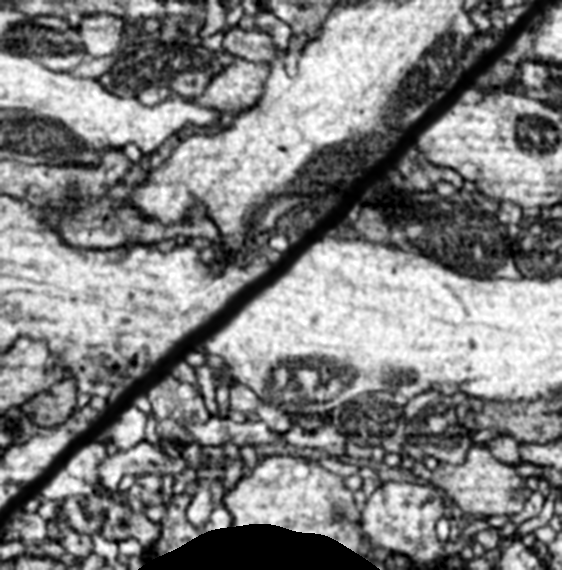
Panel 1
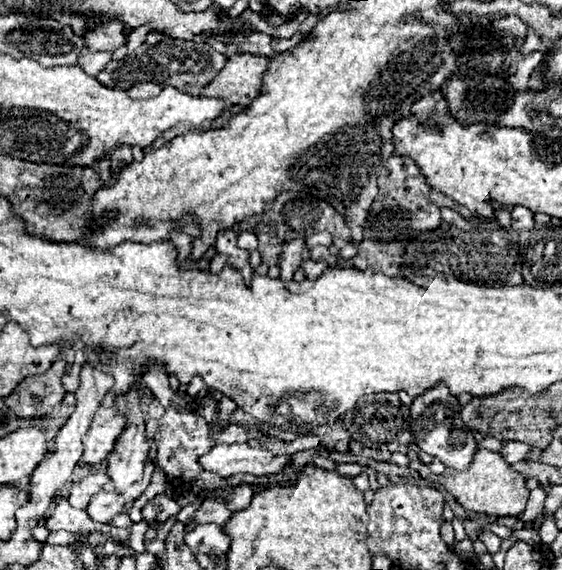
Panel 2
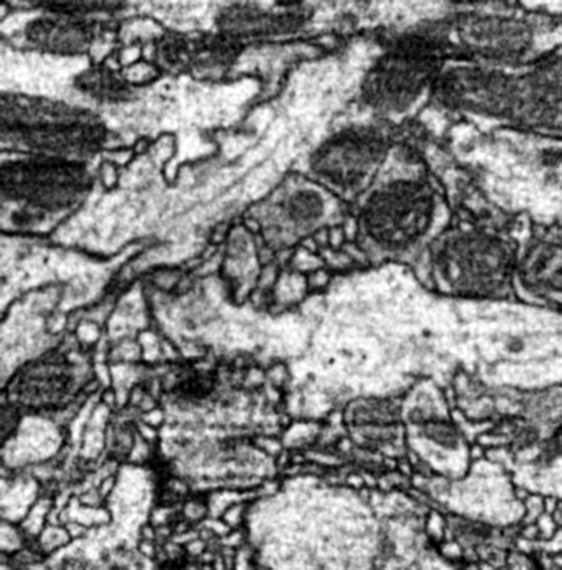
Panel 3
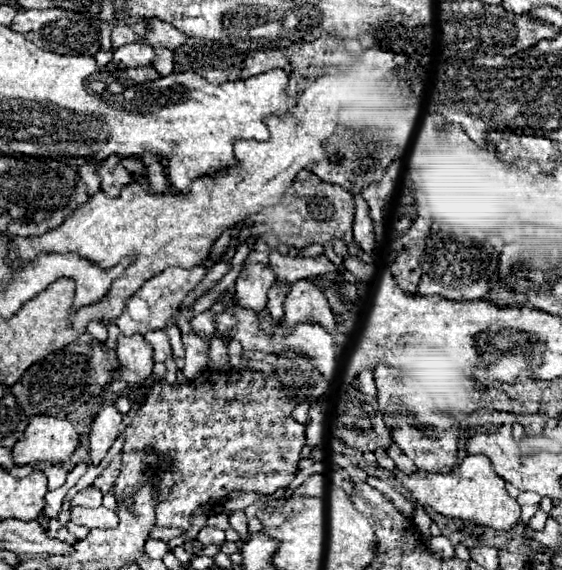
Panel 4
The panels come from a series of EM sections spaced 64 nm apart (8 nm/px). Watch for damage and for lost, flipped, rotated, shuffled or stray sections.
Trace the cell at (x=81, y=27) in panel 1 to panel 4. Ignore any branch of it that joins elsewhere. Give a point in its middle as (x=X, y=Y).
(x=160, y=34)

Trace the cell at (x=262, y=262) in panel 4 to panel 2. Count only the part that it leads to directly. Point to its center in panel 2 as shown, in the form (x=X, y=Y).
(x=227, y=253)

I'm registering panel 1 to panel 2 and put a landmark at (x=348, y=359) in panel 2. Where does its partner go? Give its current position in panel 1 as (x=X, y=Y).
(x=353, y=333)

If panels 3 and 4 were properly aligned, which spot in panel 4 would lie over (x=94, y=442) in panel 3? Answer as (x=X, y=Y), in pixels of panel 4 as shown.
(x=104, y=443)

